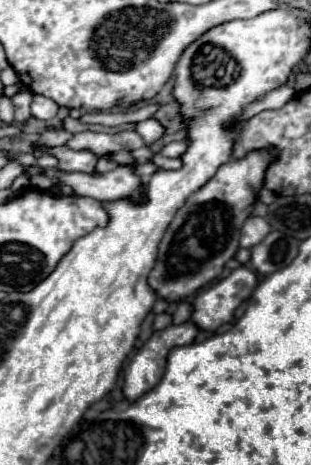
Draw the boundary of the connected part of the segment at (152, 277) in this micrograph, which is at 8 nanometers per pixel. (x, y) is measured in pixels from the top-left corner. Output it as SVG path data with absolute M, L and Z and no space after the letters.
M259 148L239 160L231 160L223 164L203 188L187 198L185 206L169 224L159 244L157 264L149 274L149 284L161 298L179 302L221 274L225 262L233 258L239 248L239 232L243 220L251 216L257 192L263 188L265 170L275 158L275 148Z

